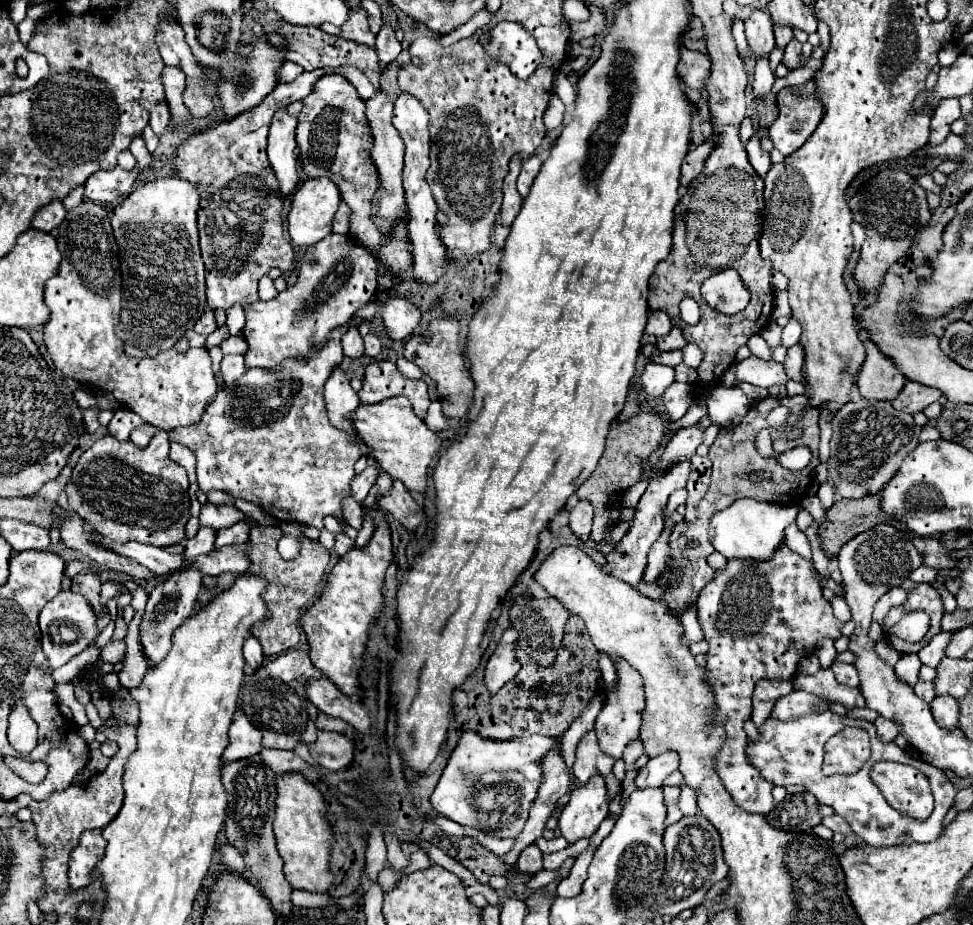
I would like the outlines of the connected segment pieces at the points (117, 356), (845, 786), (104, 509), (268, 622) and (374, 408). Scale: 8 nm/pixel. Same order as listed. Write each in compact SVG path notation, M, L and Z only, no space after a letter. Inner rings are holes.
M82 201L78 207L66 211L66 219L58 227L58 251L62 253L62 263L58 273L50 277L44 285L44 301L50 309L50 319L44 325L44 343L48 353L62 371L62 375L74 379L80 385L98 387L102 391L110 391L124 407L138 413L146 423L172 431L176 427L196 425L206 411L206 405L216 395L218 385L212 373L210 355L206 349L188 349L186 353L178 353L176 349L168 349L154 359L130 359L124 355L118 337L114 335L114 327L120 319L120 261L116 251L110 249L110 243L116 243L108 219L108 211L100 203Z
M824 711L824 713L810 713L810 715L802 715L798 719L790 719L790 721L780 721L780 719L766 719L764 725L758 729L760 739L756 743L748 741L746 753L750 757L750 763L760 771L760 775L764 779L768 779L774 785L804 785L816 799L818 803L830 805L838 815L842 815L846 819L846 823L850 825L850 829L868 845L872 847L890 847L890 845L900 845L900 843L928 843L934 841L940 833L942 833L942 819L948 813L948 809L954 803L954 785L952 781L942 773L936 771L936 767L930 767L926 761L916 761L914 757L910 757L904 749L900 749L896 743L882 743L876 737L874 725L870 721L862 721L862 719L850 719L850 717L842 717L836 715L832 711ZM844 727L860 727L870 735L870 749L872 755L868 759L868 763L864 763L864 767L854 773L854 775L834 775L834 777L826 777L822 775L822 753L824 753L824 743L836 735L838 731L842 731ZM876 761L898 761L898 763L906 763L906 765L914 765L918 771L922 771L930 785L932 785L932 793L936 797L936 805L934 805L934 813L922 821L916 823L916 819L906 819L904 815L898 815L898 811L894 811L886 799L882 797L882 793L878 791L878 787L874 787L874 783L870 781L870 767Z
M158 433L146 449L136 447L130 439L118 441L110 435L98 439L90 449L86 449L76 467L72 469L72 477L66 485L66 497L70 509L74 509L100 537L108 537L118 543L138 541L150 543L156 547L176 545L184 537L184 525L190 519L190 497L188 497L188 477L186 469L172 463L168 457L168 435Z
M252 525L250 531L250 549L246 551L250 559L250 569L246 569L248 575L256 575L268 581L268 587L262 593L264 603L268 603L266 617L250 627L252 637L256 637L264 649L264 655L282 655L292 651L300 641L300 623L298 619L302 613L316 601L318 589L324 583L326 567L330 561L330 553L318 543L308 537L302 537L300 541L300 553L284 561L276 549L278 539L282 537L282 531L278 527L266 527L266 525Z
M402 395L384 399L374 405L360 405L350 415L350 423L360 437L360 441L368 447L370 457L392 477L400 479L408 491L424 493L426 489L426 471L428 463L440 451L440 437L432 433L420 417L414 415L410 401Z

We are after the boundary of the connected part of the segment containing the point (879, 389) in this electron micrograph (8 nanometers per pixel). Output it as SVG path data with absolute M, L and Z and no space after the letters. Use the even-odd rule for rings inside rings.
M866 341L864 347L866 361L858 373L860 395L866 401L894 401L906 383L904 375L878 351L878 347L874 347L872 341Z

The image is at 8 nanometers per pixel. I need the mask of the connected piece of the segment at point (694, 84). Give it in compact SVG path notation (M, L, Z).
M682 45L680 47L680 61L678 61L678 75L690 89L702 91L702 87L710 75L708 55L698 53L698 51L690 51Z

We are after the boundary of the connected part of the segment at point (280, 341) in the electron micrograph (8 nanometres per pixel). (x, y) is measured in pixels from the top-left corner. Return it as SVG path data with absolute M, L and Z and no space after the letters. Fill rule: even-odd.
M330 233L316 245L308 247L300 261L298 281L294 287L288 287L270 301L258 301L246 307L246 325L242 329L242 335L248 343L248 353L244 355L246 367L272 369L278 363L282 363L282 359L310 355L316 345L328 339L334 327L340 327L346 321L350 321L352 315L372 299L372 295L376 293L376 283L378 283L376 279L378 279L378 261L374 253L368 247L364 247L360 241L352 239L350 235Z

